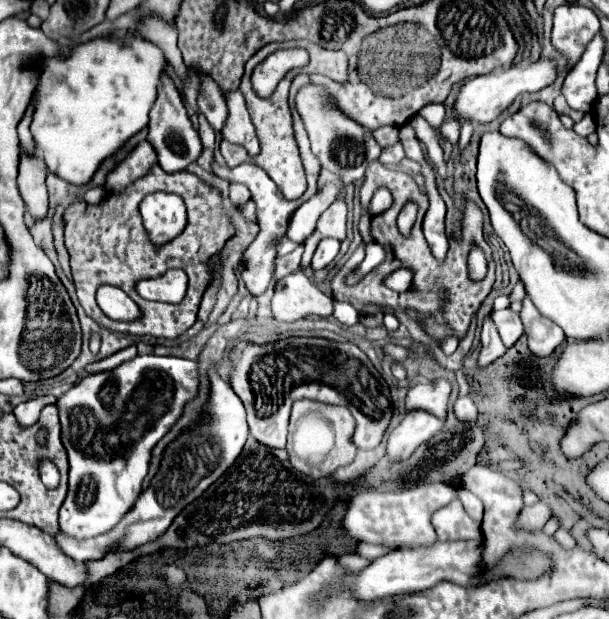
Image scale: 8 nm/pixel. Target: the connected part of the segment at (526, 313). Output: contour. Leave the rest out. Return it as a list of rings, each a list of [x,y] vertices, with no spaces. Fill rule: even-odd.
[[[524,298],[522,306],[522,322],[526,326],[528,346],[536,348],[536,356],[550,356],[554,348],[564,340],[564,332],[560,326],[556,326],[552,320],[542,316],[538,308],[532,304],[532,300]]]

